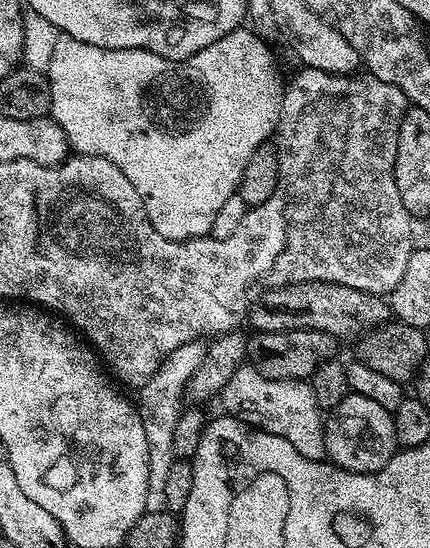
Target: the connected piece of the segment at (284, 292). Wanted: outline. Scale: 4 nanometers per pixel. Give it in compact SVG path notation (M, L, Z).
M294 282L288 286L264 290L249 310L249 322L256 326L256 331L324 330L337 340L358 340L364 334L379 329L391 317L391 307L380 295L328 282Z

